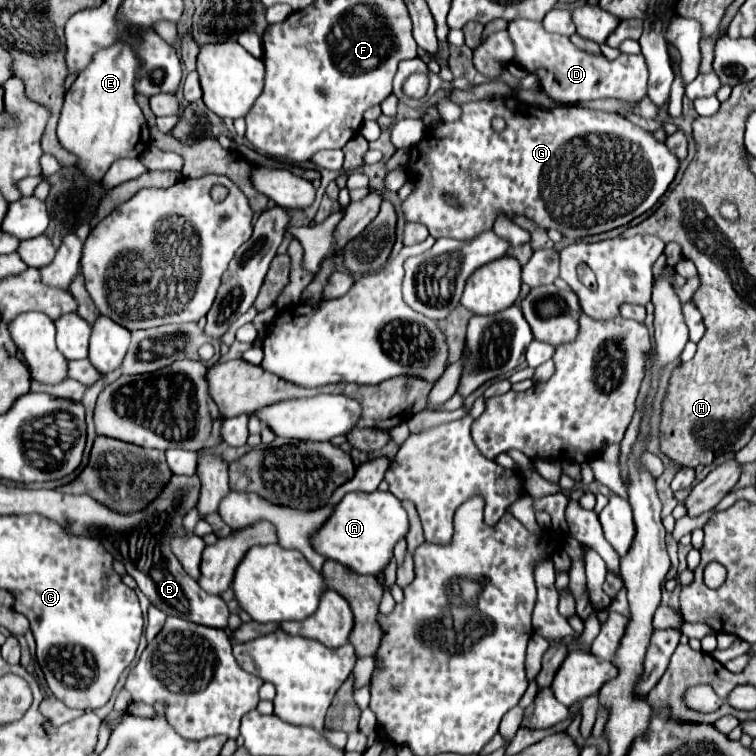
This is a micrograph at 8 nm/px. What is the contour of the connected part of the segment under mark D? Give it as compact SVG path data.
M514 20L508 24L508 32L516 46L516 62L536 74L542 90L558 104L578 104L596 98L620 98L626 102L638 102L646 96L646 62L644 56L620 54L608 62L604 56L592 56L578 50L566 36L548 34L540 22Z

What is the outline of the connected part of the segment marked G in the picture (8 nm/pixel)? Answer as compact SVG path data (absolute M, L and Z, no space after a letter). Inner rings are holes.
M494 98L494 100L480 100L480 102L470 102L470 104L464 104L462 106L462 118L458 122L440 122L438 126L430 128L430 140L428 136L422 138L420 144L416 144L414 148L410 148L410 162L408 162L408 168L416 174L416 190L404 200L404 212L406 212L406 218L408 222L420 222L424 224L428 230L430 230L430 236L434 238L442 238L442 236L448 236L448 238L458 238L458 240L464 240L464 238L472 238L472 236L478 236L486 230L492 228L494 220L496 220L496 214L498 212L504 212L508 218L512 214L524 214L528 218L532 218L538 226L550 230L558 230L562 236L568 236L568 238L584 238L584 236L592 236L592 234L602 234L602 232L608 232L612 228L618 228L618 226L624 226L628 222L632 222L634 218L638 218L640 214L648 212L660 198L662 194L668 190L668 186L672 184L676 172L678 172L678 166L680 166L680 160L666 148L664 142L658 142L650 132L634 126L632 122L628 122L624 116L620 114L610 114L610 112L600 112L600 110L588 110L588 108L578 108L578 106L558 106L558 108L552 108L552 110L546 110L546 108L536 108L536 106L526 106L518 100L510 100L510 98ZM494 116L500 116L506 120L506 128L502 132L494 132L490 128L490 122ZM452 194L460 200L462 208L452 208L446 204L446 196Z

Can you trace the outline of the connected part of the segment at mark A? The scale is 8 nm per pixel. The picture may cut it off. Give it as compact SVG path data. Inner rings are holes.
M350 492L334 506L330 518L310 536L312 548L328 560L336 560L356 574L378 574L390 562L394 544L406 536L408 516L392 492Z

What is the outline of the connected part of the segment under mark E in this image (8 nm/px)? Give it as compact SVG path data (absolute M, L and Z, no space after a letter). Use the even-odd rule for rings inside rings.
M114 44L106 50L96 52L86 72L82 72L72 82L72 86L64 96L64 106L58 120L58 140L62 148L66 148L70 154L76 156L76 168L92 182L100 182L112 162L120 158L138 158L148 148L146 118L134 100L136 70L138 70L138 58L134 56L132 44Z

